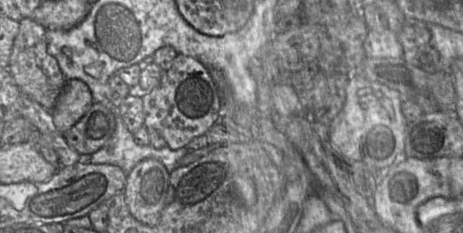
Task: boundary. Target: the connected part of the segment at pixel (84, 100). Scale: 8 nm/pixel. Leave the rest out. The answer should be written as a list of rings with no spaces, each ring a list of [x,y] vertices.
[[[79,79],[68,81],[52,109],[53,122],[63,134],[75,125],[92,107],[89,87]]]

